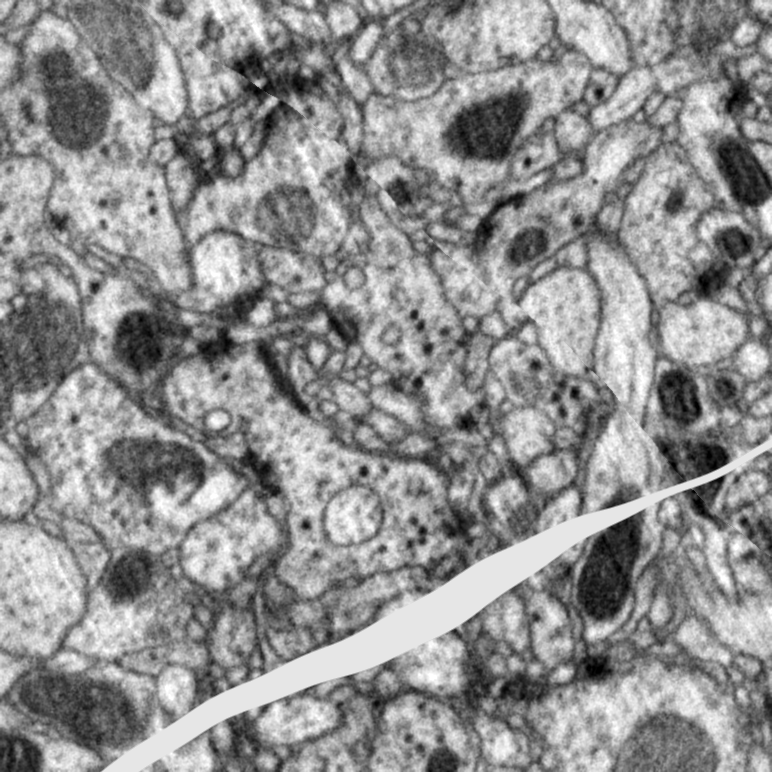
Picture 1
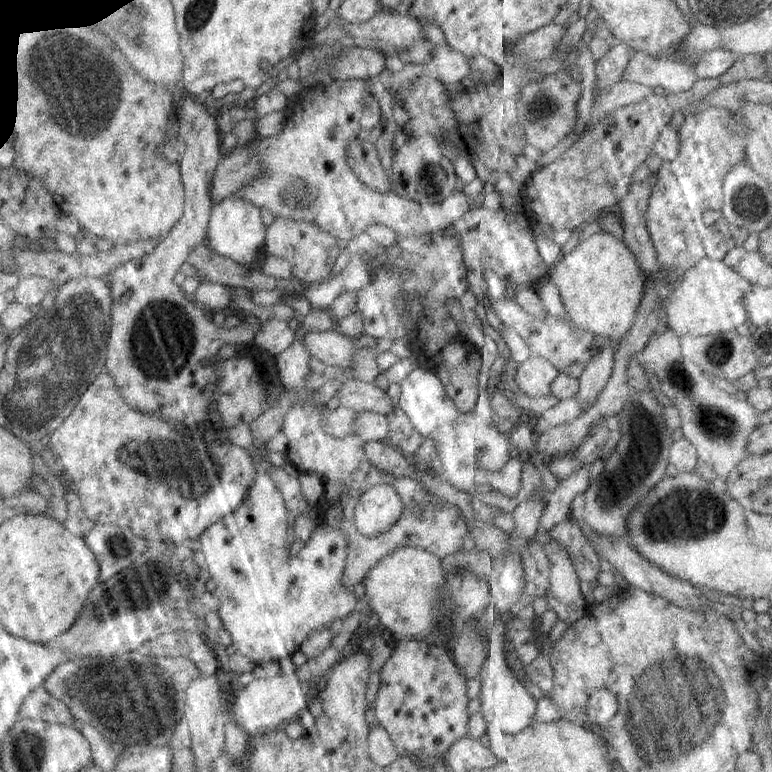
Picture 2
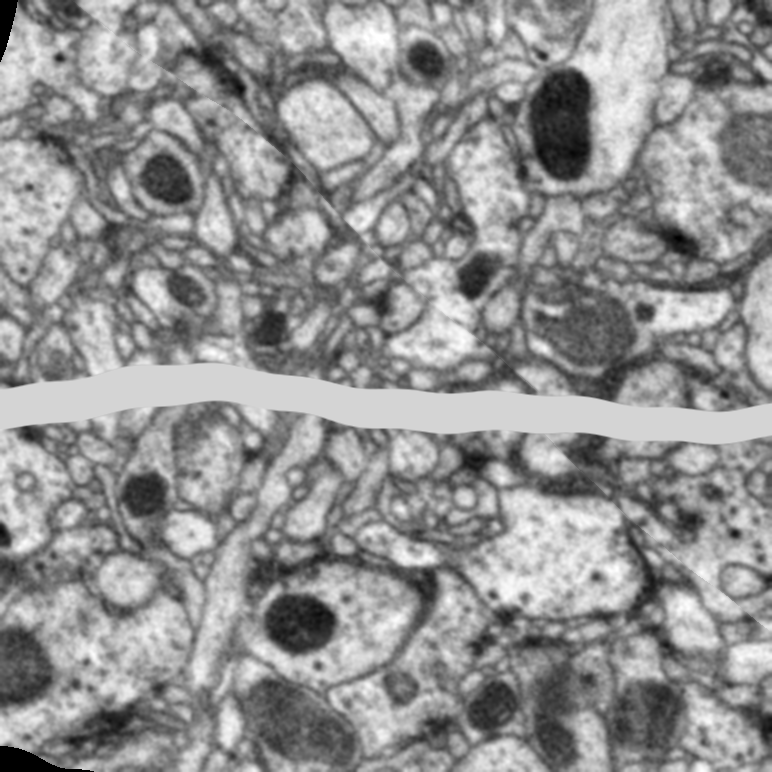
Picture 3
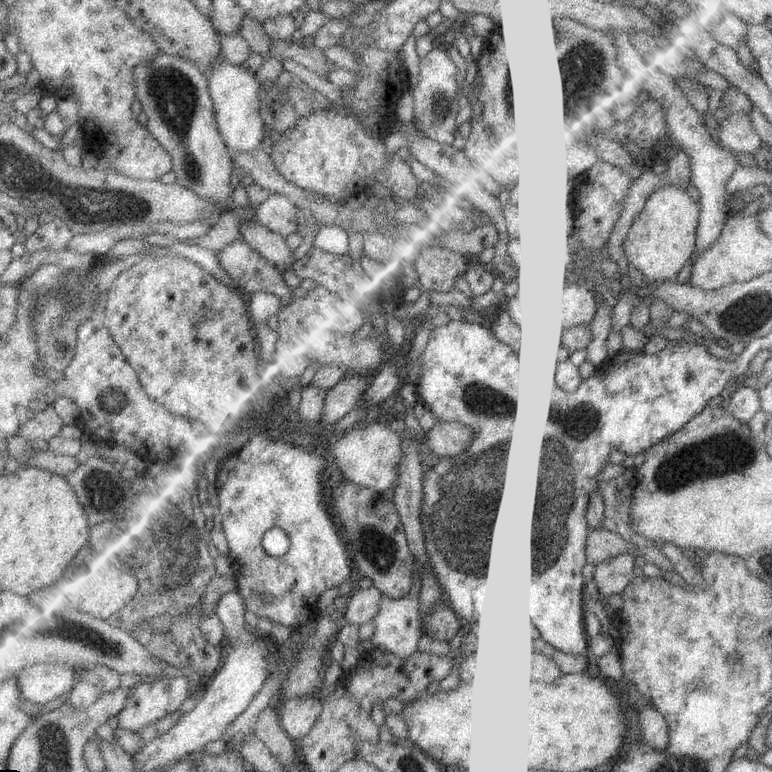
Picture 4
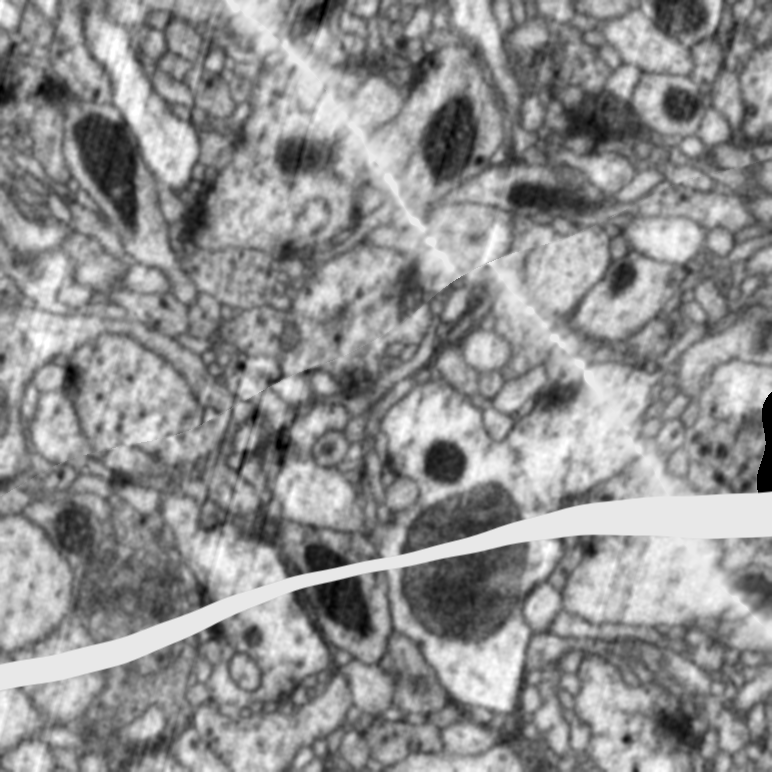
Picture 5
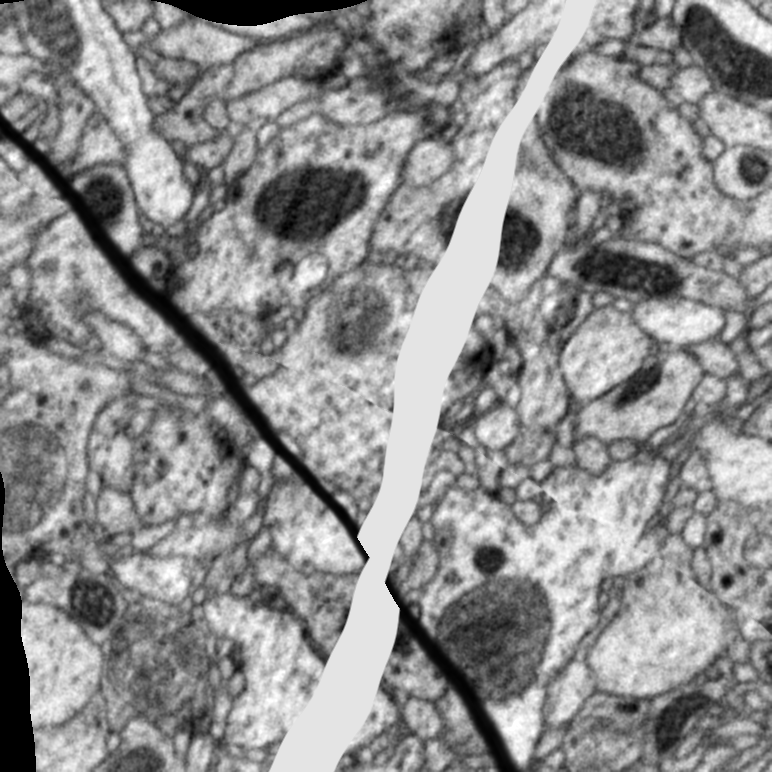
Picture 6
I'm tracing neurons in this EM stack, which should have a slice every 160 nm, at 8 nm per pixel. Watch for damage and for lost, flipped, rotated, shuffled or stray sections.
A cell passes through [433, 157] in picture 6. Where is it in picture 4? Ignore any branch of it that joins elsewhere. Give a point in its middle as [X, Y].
[436, 100]

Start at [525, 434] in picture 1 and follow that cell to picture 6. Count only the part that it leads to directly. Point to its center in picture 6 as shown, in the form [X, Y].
[496, 429]

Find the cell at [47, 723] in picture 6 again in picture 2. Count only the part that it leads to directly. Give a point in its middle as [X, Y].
[40, 575]

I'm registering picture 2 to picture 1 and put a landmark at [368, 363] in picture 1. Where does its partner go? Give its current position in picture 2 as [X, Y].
[387, 349]

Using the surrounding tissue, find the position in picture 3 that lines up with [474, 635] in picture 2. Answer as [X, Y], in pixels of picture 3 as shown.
[622, 317]

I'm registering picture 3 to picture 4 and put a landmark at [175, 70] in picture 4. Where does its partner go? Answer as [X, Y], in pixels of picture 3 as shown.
[90, 582]

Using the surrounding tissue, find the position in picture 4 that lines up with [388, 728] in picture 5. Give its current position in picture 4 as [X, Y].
[401, 654]

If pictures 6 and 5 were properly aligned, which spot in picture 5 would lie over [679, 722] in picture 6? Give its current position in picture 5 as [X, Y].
[651, 654]

